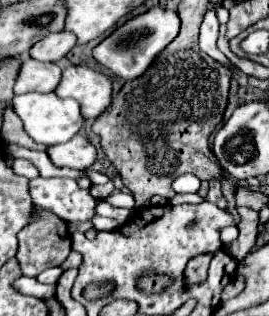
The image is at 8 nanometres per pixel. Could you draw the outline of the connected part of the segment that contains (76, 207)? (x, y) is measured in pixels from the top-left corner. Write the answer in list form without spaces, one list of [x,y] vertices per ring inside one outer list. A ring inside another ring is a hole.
[[[35,178],[29,182],[29,192],[33,204],[57,214],[59,218],[79,224],[91,222],[97,206],[97,198],[77,186],[75,180],[69,178]]]

